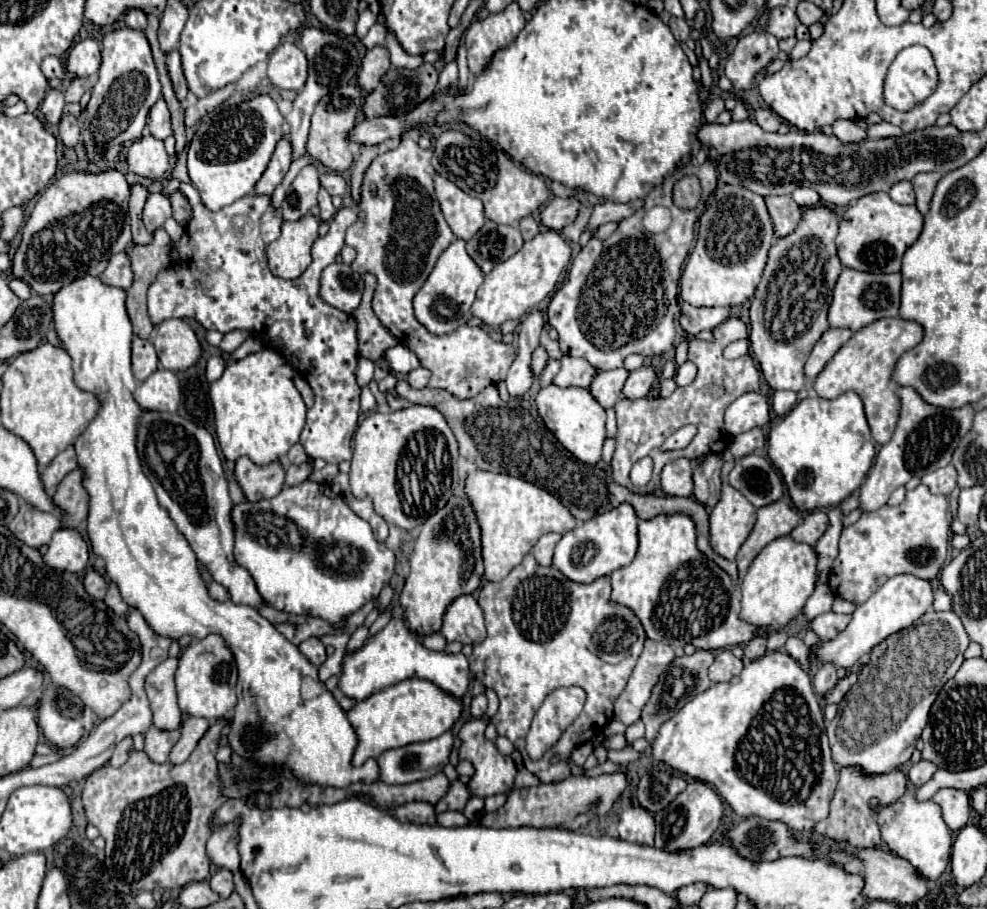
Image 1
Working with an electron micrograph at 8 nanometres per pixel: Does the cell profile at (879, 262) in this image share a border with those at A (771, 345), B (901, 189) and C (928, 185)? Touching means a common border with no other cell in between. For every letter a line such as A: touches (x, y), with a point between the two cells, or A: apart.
A: touches (835, 243)
B: touches (897, 202)
C: touches (918, 210)

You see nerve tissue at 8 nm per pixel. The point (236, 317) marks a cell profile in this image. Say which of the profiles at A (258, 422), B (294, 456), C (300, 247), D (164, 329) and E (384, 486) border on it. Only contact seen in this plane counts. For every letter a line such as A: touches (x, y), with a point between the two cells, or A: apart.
A: touches (283, 358)
B: touches (304, 451)
C: touches (269, 266)
D: touches (172, 317)
E: touches (352, 438)

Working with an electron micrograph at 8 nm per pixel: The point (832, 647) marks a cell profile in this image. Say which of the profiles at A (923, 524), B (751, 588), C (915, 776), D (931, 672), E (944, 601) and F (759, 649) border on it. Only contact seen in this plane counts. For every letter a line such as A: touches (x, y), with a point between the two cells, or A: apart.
A: touches (893, 577)
B: apart
C: apart
D: touches (899, 630)
E: touches (933, 597)
F: apart

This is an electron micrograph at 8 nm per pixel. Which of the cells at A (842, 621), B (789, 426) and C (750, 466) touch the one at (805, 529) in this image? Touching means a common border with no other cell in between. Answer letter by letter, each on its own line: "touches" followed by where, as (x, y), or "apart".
A: apart
B: touches (815, 509)
C: apart

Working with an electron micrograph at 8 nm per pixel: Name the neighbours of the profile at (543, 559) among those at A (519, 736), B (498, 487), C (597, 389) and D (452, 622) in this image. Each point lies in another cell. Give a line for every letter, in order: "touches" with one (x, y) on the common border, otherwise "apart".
A: touches (537, 561)
B: touches (542, 535)
C: apart
D: apart

